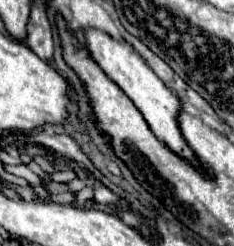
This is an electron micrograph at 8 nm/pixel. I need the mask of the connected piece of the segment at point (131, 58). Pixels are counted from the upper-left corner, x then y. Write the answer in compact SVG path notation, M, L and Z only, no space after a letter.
M88 29L84 31L84 41L90 49L90 55L94 57L94 61L102 67L102 71L132 99L132 103L140 109L140 113L144 115L146 123L150 125L150 129L154 131L154 135L164 141L174 153L178 153L180 157L192 159L192 151L188 149L186 141L180 137L180 129L176 125L176 113L182 109L182 105L178 103L178 97L174 95L174 91L170 87L166 87L164 81L160 81L156 77L156 73L148 67L148 63L132 49L132 45L128 43L120 43L116 39L112 39L110 35L98 31L98 29Z

